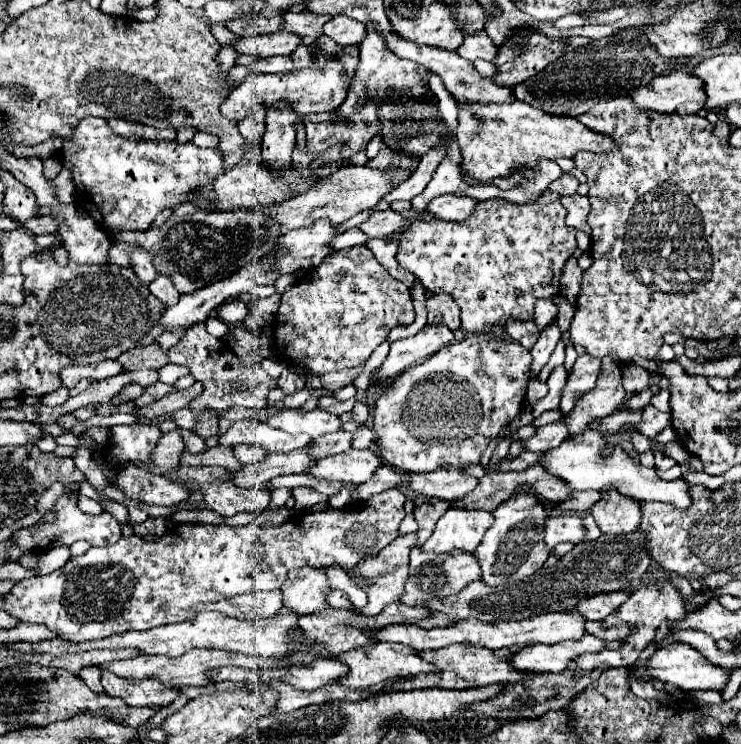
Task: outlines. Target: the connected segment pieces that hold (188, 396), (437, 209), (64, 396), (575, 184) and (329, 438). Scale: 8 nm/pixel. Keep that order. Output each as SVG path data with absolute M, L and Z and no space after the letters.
M195 381L189 389L185 391L175 391L175 393L169 393L167 397L163 397L161 401L155 401L153 405L147 405L147 407L141 407L139 413L145 415L147 419L153 419L153 417L163 417L163 415L169 415L181 407L187 407L199 393L201 393L201 385L199 381Z
M445 193L435 197L429 205L427 211L433 213L437 219L443 221L461 221L473 215L473 209L477 207L477 199L467 197L467 195L457 195L457 193Z
M61 385L55 393L49 393L49 395L41 397L41 403L49 405L49 407L57 407L57 405L63 405L67 399L69 399L69 389Z
M563 173L559 179L555 179L551 185L549 185L549 189L553 191L553 193L559 193L559 195L573 195L577 193L577 189L579 187L579 181L573 177L573 175L567 175L567 173Z
M337 431L337 433L329 433L325 437L313 439L313 455L317 459L321 457L329 457L329 455L337 455L337 453L345 453L351 449L351 433L347 431Z

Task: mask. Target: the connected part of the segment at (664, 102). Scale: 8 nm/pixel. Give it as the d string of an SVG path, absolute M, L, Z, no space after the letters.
M673 71L673 73L663 73L657 75L651 83L637 87L631 97L635 99L635 103L641 109L653 109L657 113L675 113L675 109L683 103L689 101L697 101L697 103L705 103L705 91L701 89L701 81L697 81L697 77L693 77L687 71Z

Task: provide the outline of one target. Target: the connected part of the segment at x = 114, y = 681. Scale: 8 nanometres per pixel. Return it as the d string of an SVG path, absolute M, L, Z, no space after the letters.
M107 669L101 671L101 683L105 687L105 693L121 697L127 705L137 707L165 707L173 703L175 697L181 693L179 689L173 689L173 685L161 685L161 681L157 679L127 679L117 677Z

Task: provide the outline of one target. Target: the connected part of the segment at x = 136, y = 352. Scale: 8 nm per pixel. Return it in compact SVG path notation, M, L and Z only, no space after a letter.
M157 343L147 347L135 347L129 353L123 353L117 359L125 371L137 371L137 369L161 369L169 363L167 351L163 351Z

